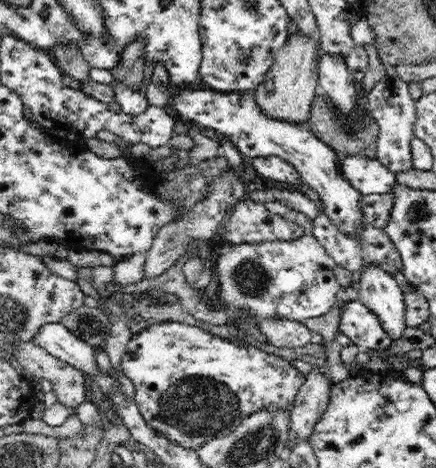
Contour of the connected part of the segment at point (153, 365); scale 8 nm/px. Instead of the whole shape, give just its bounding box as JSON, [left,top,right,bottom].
[120,321,306,451]

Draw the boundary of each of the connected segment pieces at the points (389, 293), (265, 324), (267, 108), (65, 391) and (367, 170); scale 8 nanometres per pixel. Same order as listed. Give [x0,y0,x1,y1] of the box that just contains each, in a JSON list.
[[359,261,406,340],[260,319,311,348],[252,28,322,124],[14,342,89,414],[340,156,398,195]]

